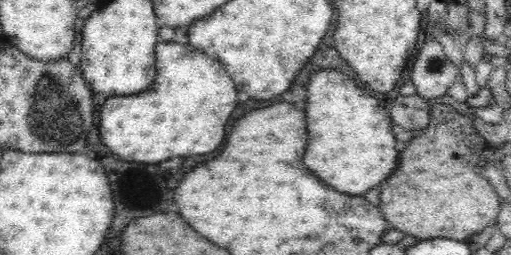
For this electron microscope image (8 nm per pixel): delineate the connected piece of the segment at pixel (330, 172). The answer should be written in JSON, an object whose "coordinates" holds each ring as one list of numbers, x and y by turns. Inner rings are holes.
{"coordinates":[[319,71,311,75,307,99,309,145,305,167,323,179,329,187,351,196,364,196,369,189,385,181,397,167,395,136,391,119,379,101,357,87,341,71]]}

